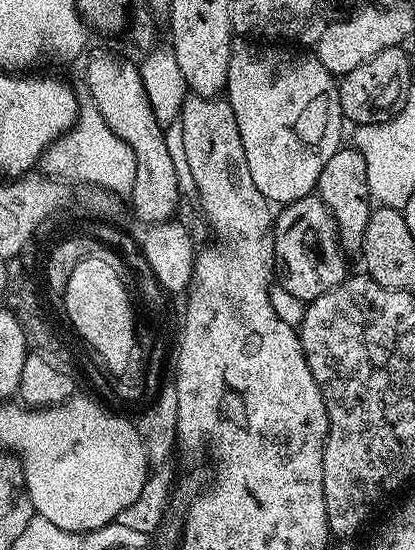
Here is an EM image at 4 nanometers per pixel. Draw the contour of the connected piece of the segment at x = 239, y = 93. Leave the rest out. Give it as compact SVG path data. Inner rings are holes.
M242 37L235 38L230 45L224 95L230 101L236 125L240 125L240 141L244 141L244 157L248 157L252 181L256 181L256 189L260 189L264 198L274 205L285 205L311 194L318 186L320 173L324 173L324 165L328 165L332 153L336 153L344 143L338 79L320 65L317 54L305 55L302 51L305 50L263 45Z

